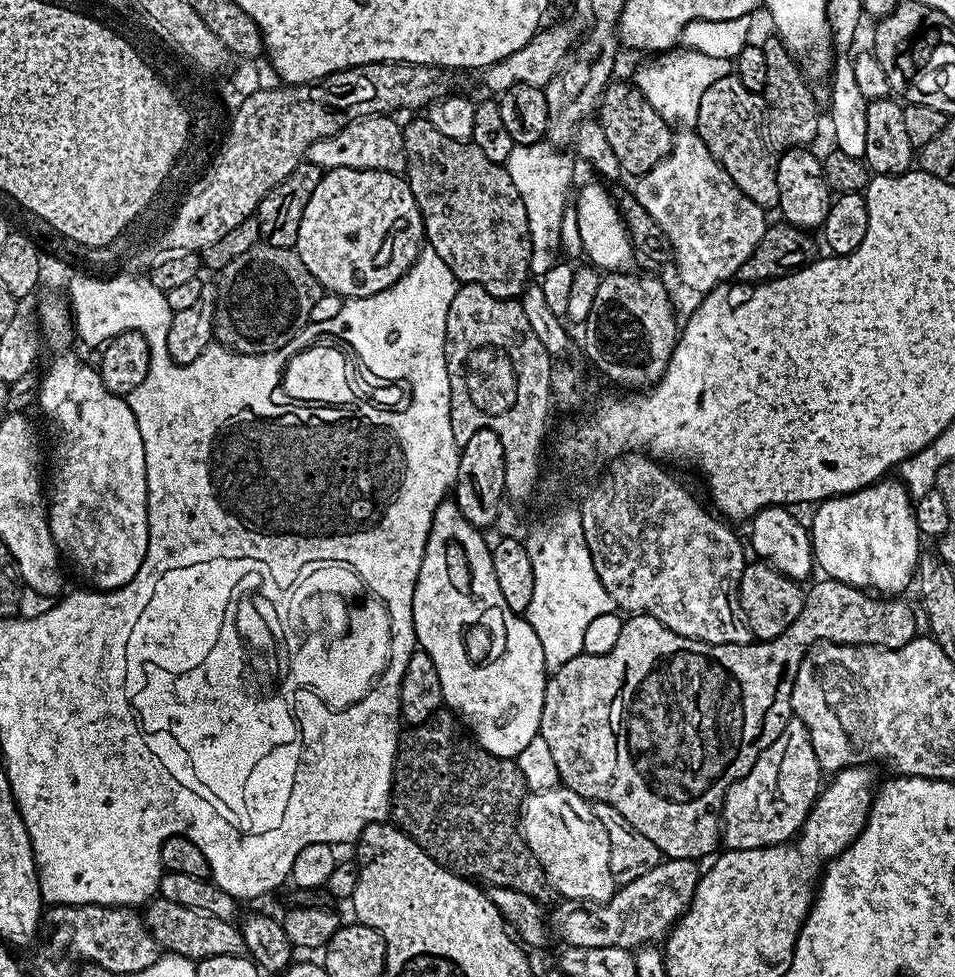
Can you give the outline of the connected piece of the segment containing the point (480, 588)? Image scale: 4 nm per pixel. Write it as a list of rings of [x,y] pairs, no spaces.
[[[445,498],[441,502],[438,510],[434,510],[434,518],[422,558],[422,570],[418,570],[418,582],[414,586],[412,617],[414,618],[414,630],[416,631],[416,643],[419,651],[430,654],[431,660],[434,661],[434,667],[438,669],[438,682],[442,682],[444,704],[463,721],[476,744],[492,755],[500,756],[502,759],[513,759],[518,754],[522,754],[523,748],[530,743],[530,738],[540,734],[546,669],[544,667],[544,655],[542,654],[542,642],[538,642],[538,634],[534,634],[534,630],[529,626],[527,619],[521,613],[510,610],[510,606],[506,606],[506,598],[502,598],[502,589],[498,586],[498,578],[494,578],[492,550],[489,541],[484,541],[484,536],[485,533],[481,529],[475,528],[464,517],[460,505],[455,499]]]

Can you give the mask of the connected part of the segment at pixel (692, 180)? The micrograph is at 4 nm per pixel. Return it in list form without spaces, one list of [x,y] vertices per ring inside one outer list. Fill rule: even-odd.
[[[694,130],[677,131],[673,135],[668,156],[639,177],[635,184],[634,195],[637,202],[646,210],[646,214],[650,214],[650,218],[654,218],[654,222],[658,222],[662,234],[666,234],[672,247],[676,272],[680,275],[681,282],[692,292],[707,294],[718,285],[731,281],[739,273],[742,262],[746,262],[746,258],[754,254],[754,246],[762,242],[766,227],[765,209],[750,202],[750,198],[746,198],[746,194],[742,194],[738,186],[734,186],[730,174],[726,174],[724,167],[710,154],[706,142],[702,142],[702,138]]]

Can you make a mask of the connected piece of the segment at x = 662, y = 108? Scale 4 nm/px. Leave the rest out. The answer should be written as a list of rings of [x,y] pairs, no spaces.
[[[677,50],[669,51],[667,54],[660,54],[655,57],[653,64],[648,64],[640,72],[640,81],[638,87],[645,99],[652,104],[654,110],[665,118],[673,118],[672,116],[688,116],[695,117],[698,106],[702,102],[702,94],[706,94],[706,90],[716,80],[721,80],[723,76],[729,75],[729,61],[722,58],[710,58],[701,52],[695,53],[694,58],[691,55],[683,56]]]

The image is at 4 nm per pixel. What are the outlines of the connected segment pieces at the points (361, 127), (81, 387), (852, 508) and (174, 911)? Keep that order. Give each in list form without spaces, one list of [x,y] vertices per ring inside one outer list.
[[[365,116],[347,124],[333,136],[322,138],[310,146],[307,163],[316,164],[321,170],[330,168],[369,168],[379,172],[403,173],[408,167],[404,152],[404,130],[388,116]]]
[[[56,360],[48,368],[48,373],[43,373],[40,382],[40,393],[38,408],[52,419],[56,427],[56,457],[52,464],[52,484],[50,480],[50,499],[48,500],[48,525],[50,534],[54,538],[57,548],[65,557],[68,556],[84,571],[84,576],[89,580],[91,587],[96,590],[107,590],[109,588],[121,588],[126,581],[134,578],[136,565],[144,561],[144,550],[146,547],[146,535],[148,532],[148,487],[146,486],[146,458],[142,446],[142,434],[138,430],[138,422],[132,413],[132,407],[128,405],[127,399],[116,395],[108,389],[107,384],[101,378],[99,371],[92,364],[83,360]]]
[[[881,478],[857,492],[846,492],[842,496],[829,496],[815,505],[816,513],[810,524],[810,543],[814,564],[825,577],[853,584],[855,588],[871,590],[876,594],[900,594],[909,583],[913,583],[916,564],[922,555],[922,537],[916,525],[916,513],[907,488],[899,479]]]
[[[153,899],[148,912],[143,913],[144,923],[165,953],[184,955],[194,961],[214,958],[215,956],[245,955],[245,946],[240,928],[226,918],[218,918],[202,910],[190,910],[190,906],[178,906],[178,902]]]

